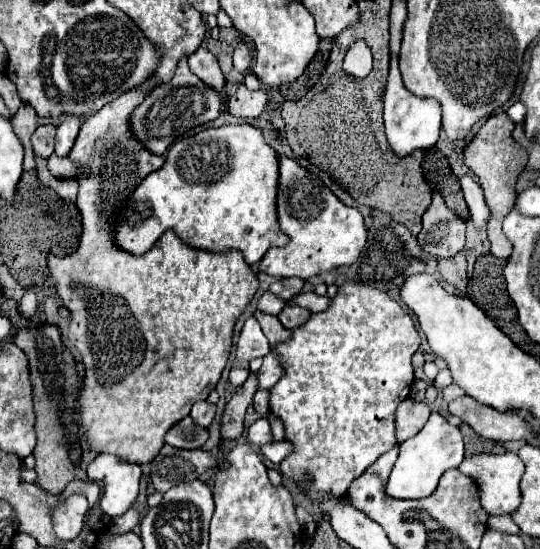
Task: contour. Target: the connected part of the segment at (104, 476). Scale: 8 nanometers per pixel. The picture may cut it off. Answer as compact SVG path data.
M97 455L87 471L89 479L101 483L101 509L109 517L123 515L139 495L141 467L119 463L113 455Z

